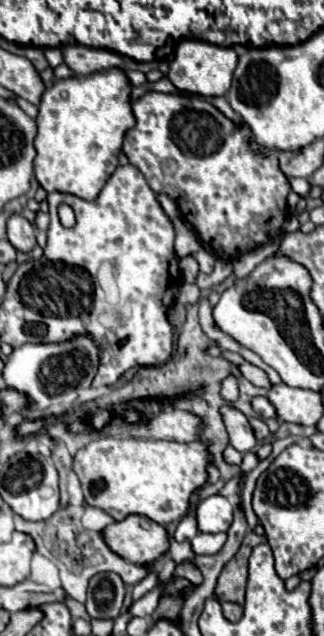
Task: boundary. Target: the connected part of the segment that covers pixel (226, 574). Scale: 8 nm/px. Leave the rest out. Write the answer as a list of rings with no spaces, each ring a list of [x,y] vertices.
[[[252,530],[244,536],[244,542],[242,542],[238,554],[224,566],[224,570],[218,576],[218,584],[216,584],[218,600],[228,600],[228,602],[244,606],[246,580],[248,580],[248,558],[250,558],[254,546],[264,544],[264,542],[266,542],[266,536],[258,536]]]

